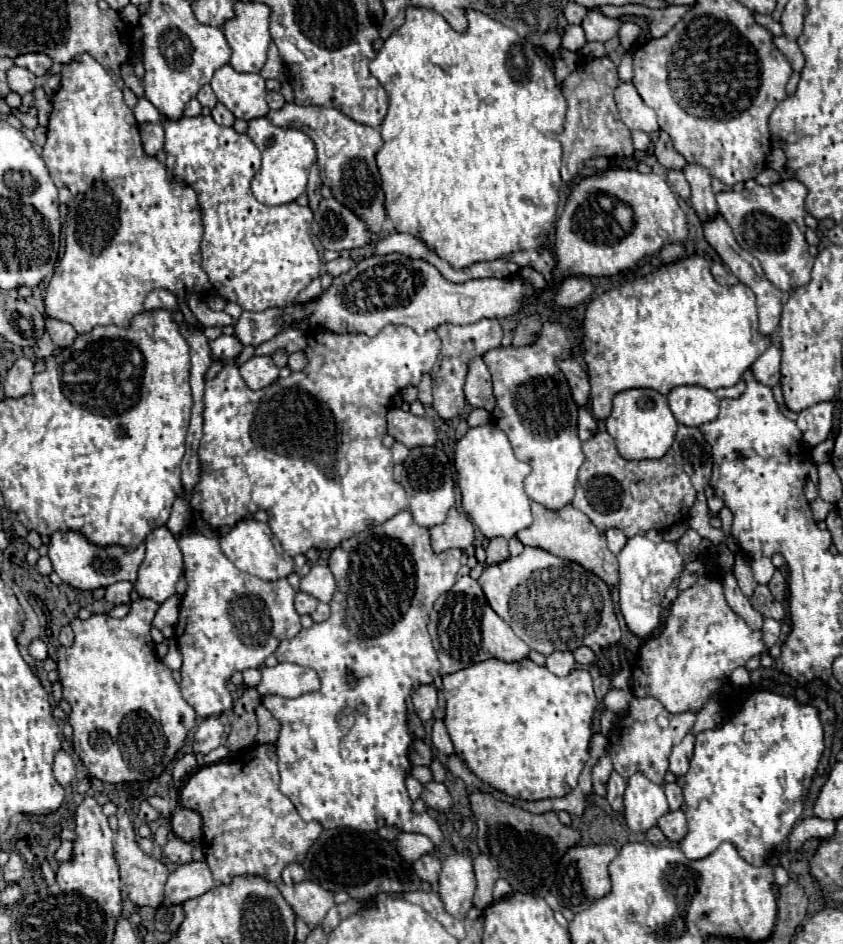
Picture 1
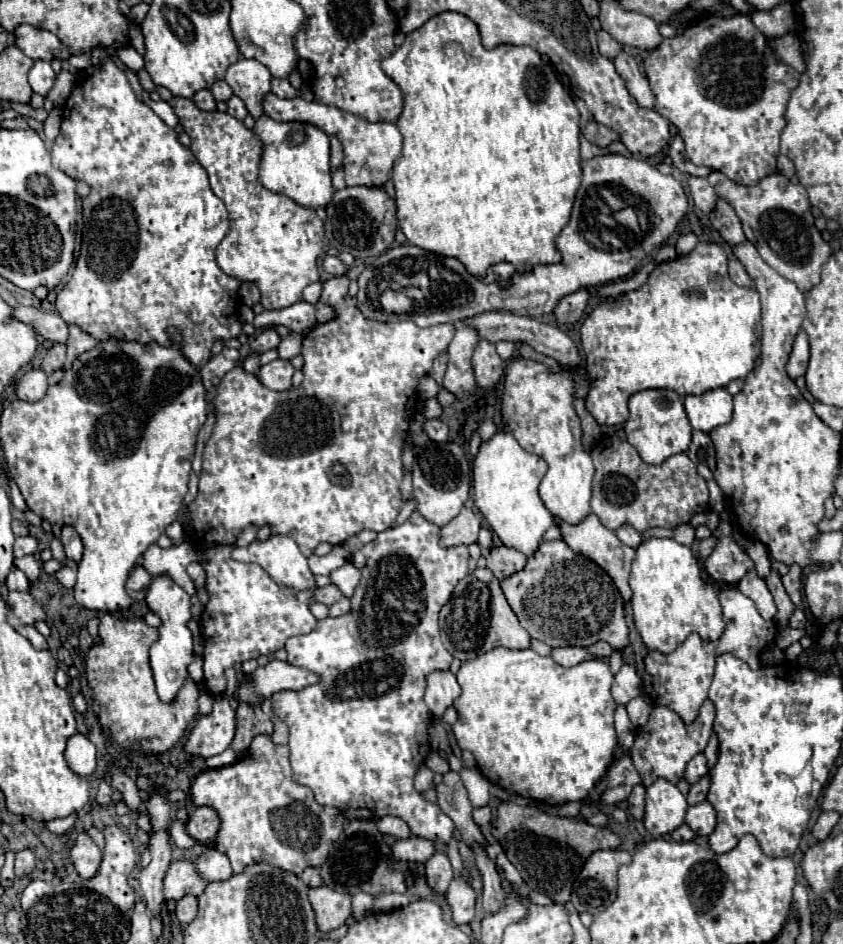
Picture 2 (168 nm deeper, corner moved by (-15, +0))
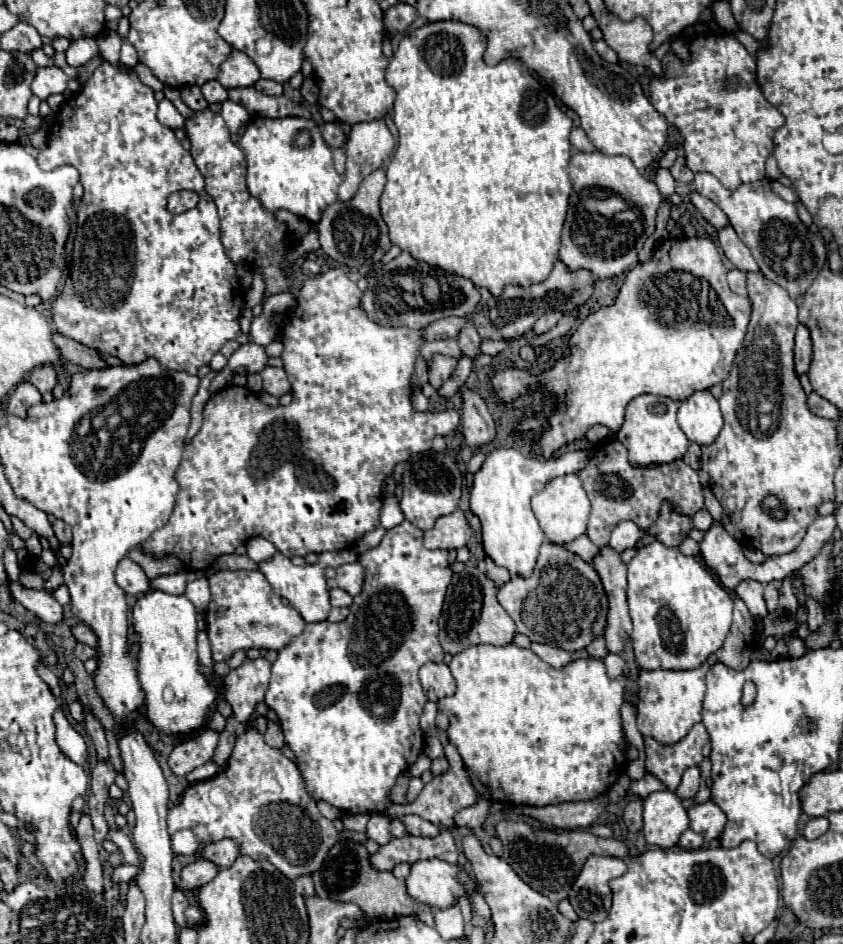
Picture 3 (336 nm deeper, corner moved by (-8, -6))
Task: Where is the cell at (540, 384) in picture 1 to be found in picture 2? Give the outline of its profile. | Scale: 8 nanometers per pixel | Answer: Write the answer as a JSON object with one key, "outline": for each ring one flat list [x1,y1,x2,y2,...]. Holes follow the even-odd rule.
{"outline":[[515,357,505,365,505,391,501,401,505,431,511,431,519,445,539,455,547,463,547,475,539,485,539,495,545,507,567,523,579,523,589,515,591,481,593,481,593,459,583,447,581,421,573,407,575,383,573,373,567,369,551,371,547,365]]}

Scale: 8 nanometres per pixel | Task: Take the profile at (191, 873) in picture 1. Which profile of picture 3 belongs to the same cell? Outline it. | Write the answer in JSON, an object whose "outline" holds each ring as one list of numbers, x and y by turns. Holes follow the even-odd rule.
{"outline":[[222,839,216,843,208,843,204,847,204,859,216,861,216,865,220,867,232,865,238,855,240,855,240,845,234,839]]}

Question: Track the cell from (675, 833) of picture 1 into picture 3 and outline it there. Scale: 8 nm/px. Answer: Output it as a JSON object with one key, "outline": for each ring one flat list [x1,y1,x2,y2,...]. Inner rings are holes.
{"outline":[[714,801,694,805,692,809,688,809,688,817,690,829,704,835,706,841,718,839,726,827,726,815]]}

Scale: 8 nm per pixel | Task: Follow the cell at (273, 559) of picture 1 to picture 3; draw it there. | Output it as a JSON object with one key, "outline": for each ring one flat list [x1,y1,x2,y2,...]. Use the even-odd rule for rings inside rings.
{"outline":[[344,549,344,551,334,551,334,553,320,553,320,559,312,565,306,567,296,567,288,557,284,555,276,555,270,561,260,563,260,571,264,573,264,577,268,579,268,583,274,587,274,591,280,597,286,597,294,609,298,609,298,613,302,615,302,619,306,623,314,623,314,621,324,621,330,613,330,589,326,585,326,567,340,567,344,563,354,563,358,559,358,553,354,549]]}

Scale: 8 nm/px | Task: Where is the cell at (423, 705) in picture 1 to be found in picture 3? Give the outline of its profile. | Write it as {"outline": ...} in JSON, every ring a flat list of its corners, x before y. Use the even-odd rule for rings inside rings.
{"outline":[[428,661,420,667,418,675,420,675,420,683,422,683,422,687,424,687,430,701,438,701,440,697,452,695,454,689,456,689,454,677,452,677,446,663]]}

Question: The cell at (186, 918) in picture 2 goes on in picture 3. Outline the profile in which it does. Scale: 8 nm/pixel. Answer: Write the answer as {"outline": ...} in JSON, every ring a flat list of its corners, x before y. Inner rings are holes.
{"outline":[[188,907,186,909,186,919,188,919,190,927,200,927,202,921,204,921,204,913,202,913,200,907]]}

